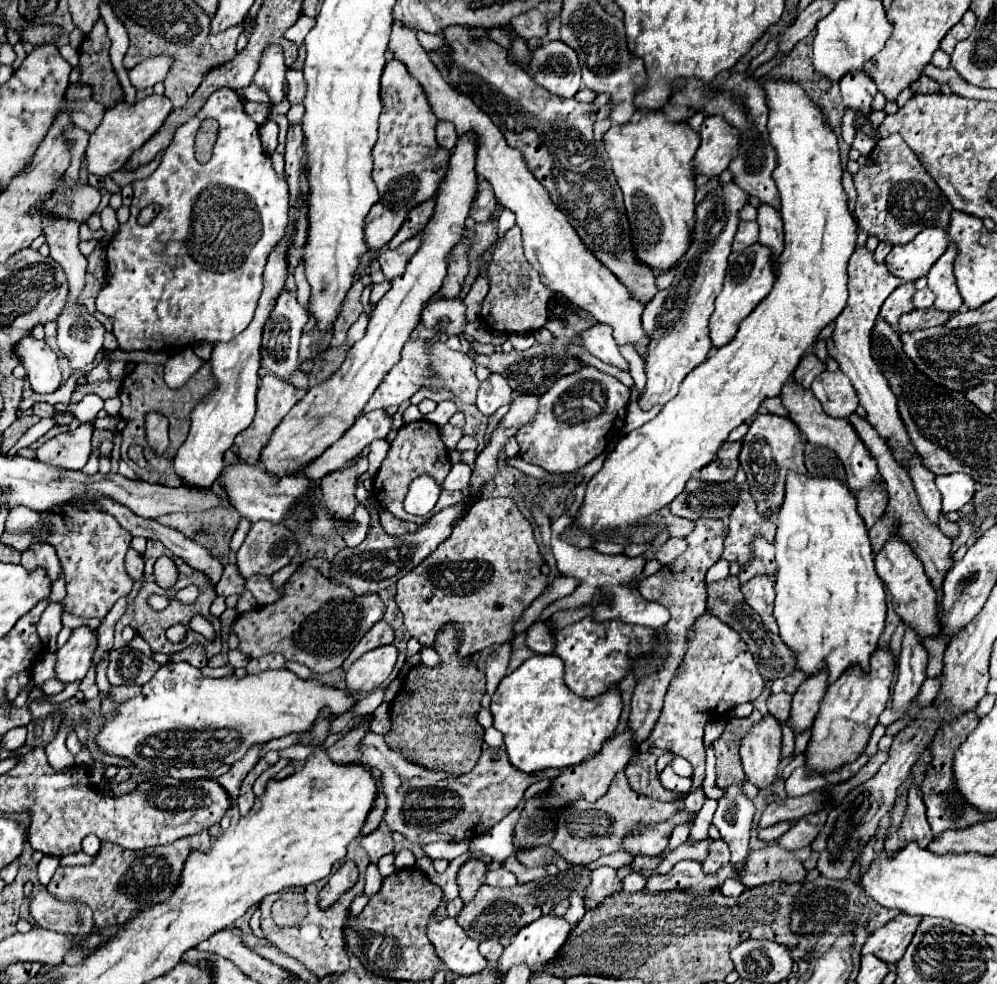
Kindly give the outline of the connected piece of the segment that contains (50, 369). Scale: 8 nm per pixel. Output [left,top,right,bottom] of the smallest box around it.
[13,332,61,394]

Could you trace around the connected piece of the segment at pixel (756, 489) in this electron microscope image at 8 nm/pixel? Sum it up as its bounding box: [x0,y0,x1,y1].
[739,414,805,512]

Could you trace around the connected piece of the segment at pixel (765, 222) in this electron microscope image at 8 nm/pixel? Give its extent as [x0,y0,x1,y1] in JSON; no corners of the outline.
[757,202,783,260]

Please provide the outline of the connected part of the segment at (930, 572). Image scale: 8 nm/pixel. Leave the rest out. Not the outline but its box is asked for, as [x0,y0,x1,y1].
[849,412,953,586]

